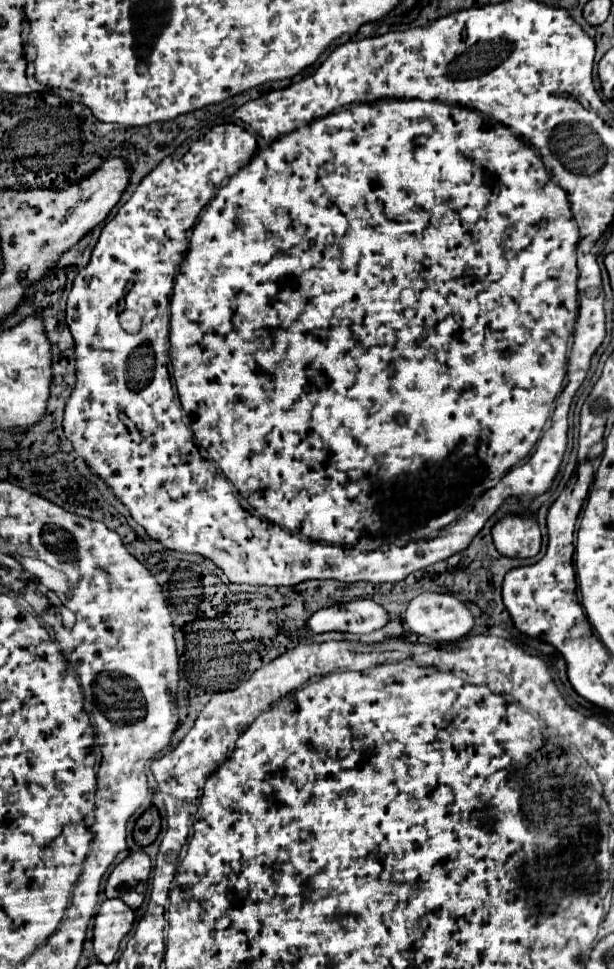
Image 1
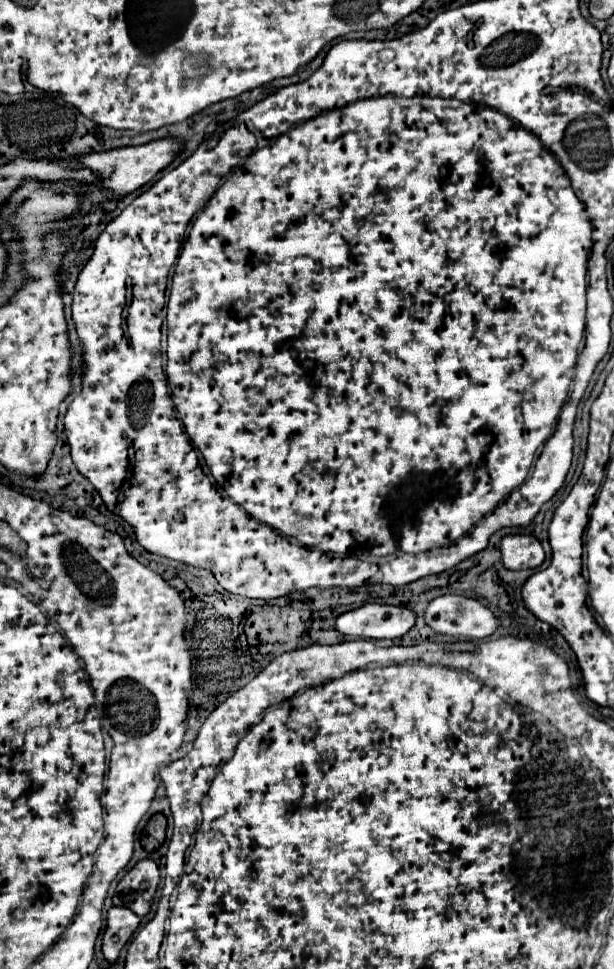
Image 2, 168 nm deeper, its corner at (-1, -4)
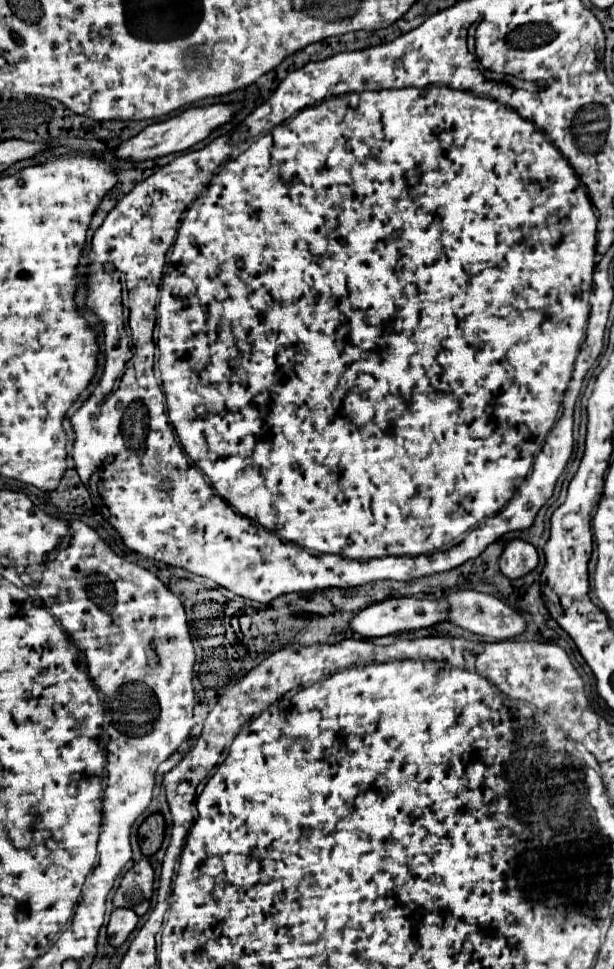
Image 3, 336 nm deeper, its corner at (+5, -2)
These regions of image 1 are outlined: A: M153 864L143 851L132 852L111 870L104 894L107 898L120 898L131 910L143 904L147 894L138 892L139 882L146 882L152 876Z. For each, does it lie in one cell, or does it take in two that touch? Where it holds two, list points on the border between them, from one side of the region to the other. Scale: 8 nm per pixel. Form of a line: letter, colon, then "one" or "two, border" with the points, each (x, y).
A: one

